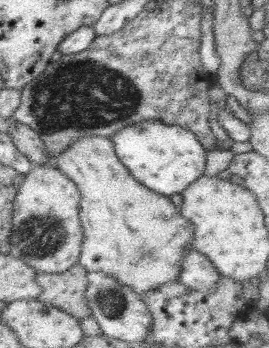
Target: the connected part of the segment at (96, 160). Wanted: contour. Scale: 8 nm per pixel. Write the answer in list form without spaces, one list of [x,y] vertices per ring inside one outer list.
[[[100,136],[79,137],[78,141],[58,154],[55,159],[56,169],[77,185],[82,196],[79,203],[79,219],[85,230],[85,238],[77,264],[88,272],[101,272],[111,276],[121,286],[129,286],[131,291],[139,296],[157,290],[163,284],[179,280],[181,263],[193,250],[191,242],[195,238],[195,227],[183,218],[179,208],[175,208],[169,197],[149,190],[131,176],[127,167],[117,158],[111,139]]]

